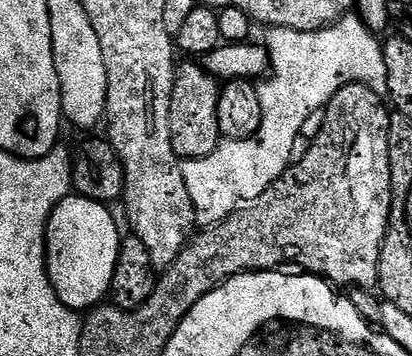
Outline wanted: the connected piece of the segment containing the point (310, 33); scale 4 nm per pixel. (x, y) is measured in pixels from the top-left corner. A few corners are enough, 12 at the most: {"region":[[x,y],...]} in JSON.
{"region":[[272,28],[259,135],[183,163],[201,227],[263,198],[342,86],[388,94],[377,35]]}

